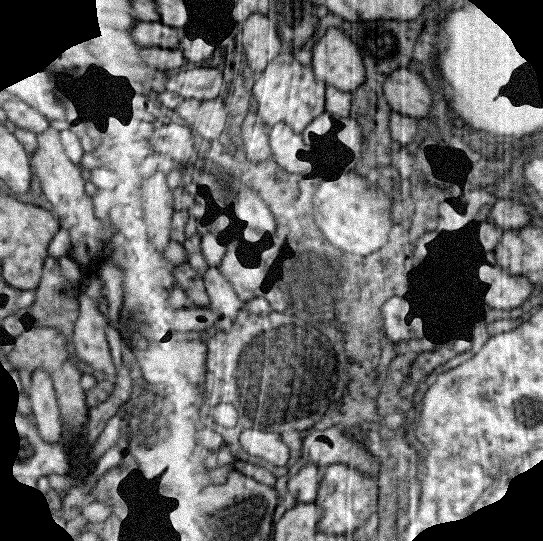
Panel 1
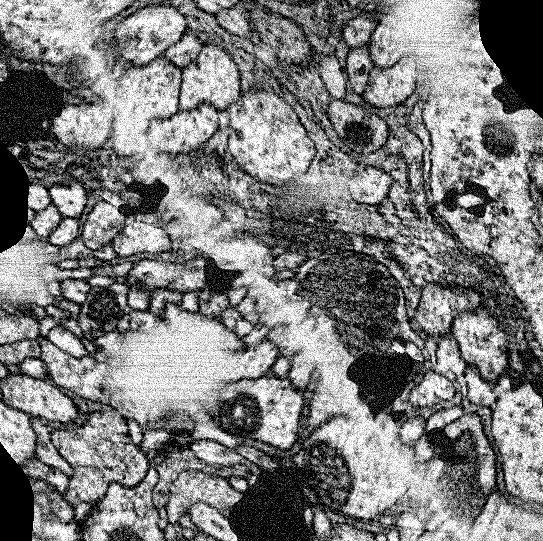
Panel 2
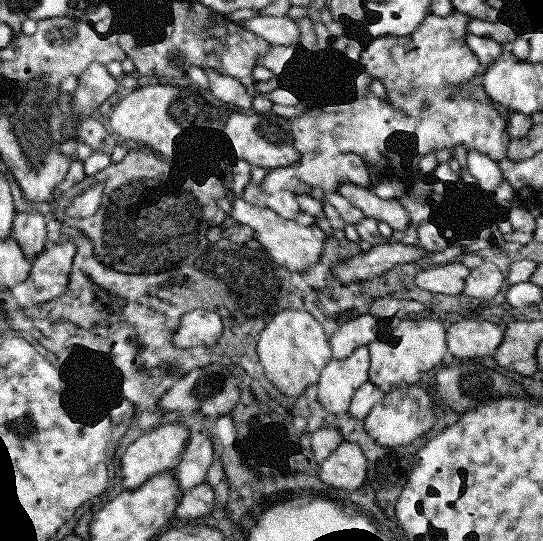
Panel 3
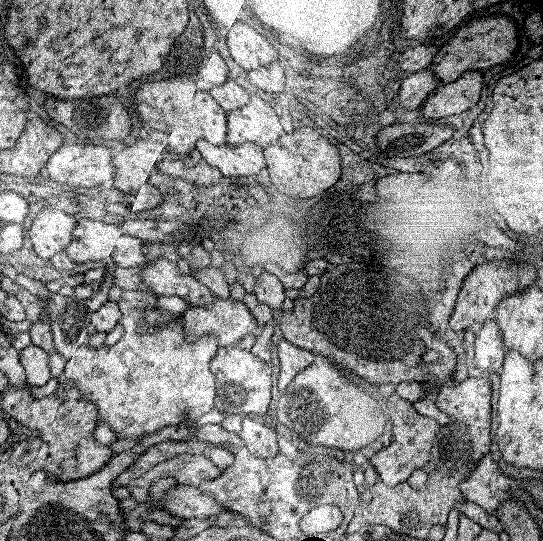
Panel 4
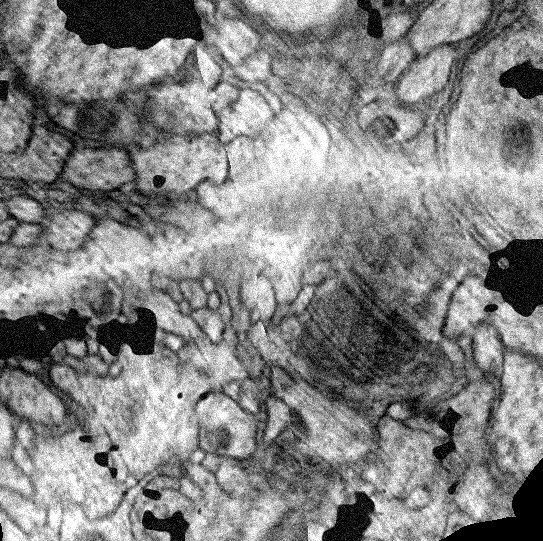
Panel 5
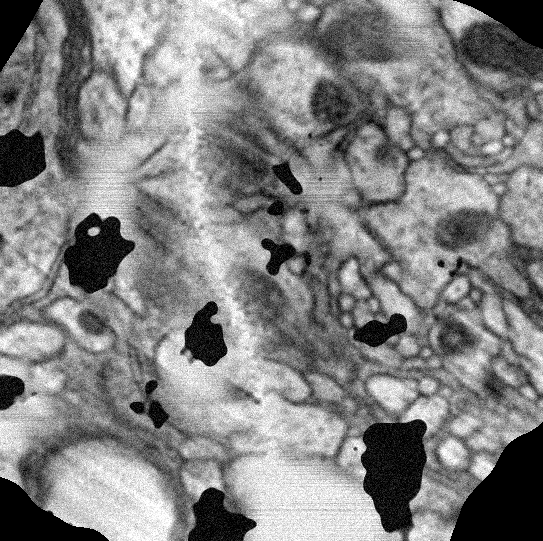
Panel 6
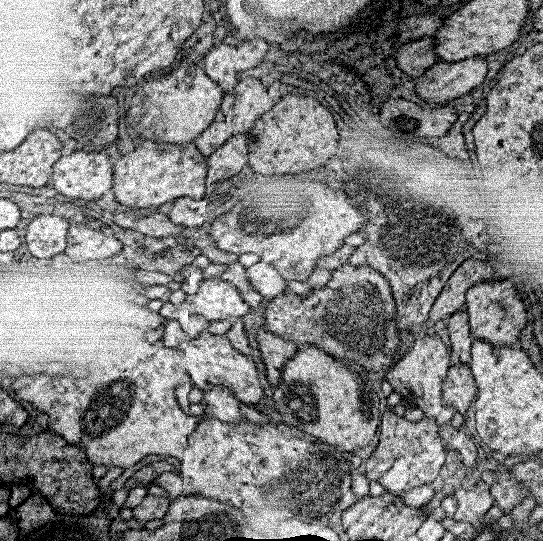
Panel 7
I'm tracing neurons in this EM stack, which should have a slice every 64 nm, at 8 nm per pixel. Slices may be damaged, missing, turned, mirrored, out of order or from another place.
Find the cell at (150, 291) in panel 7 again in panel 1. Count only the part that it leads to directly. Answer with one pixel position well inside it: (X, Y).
(181, 199)

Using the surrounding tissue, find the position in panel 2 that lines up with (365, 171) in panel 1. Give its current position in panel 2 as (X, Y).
(249, 88)

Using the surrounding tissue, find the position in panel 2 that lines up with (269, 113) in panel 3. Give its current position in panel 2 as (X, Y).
(238, 438)

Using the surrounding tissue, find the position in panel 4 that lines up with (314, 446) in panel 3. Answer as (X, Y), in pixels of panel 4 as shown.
(284, 83)

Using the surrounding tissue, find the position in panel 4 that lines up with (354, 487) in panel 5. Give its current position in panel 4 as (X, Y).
(363, 471)

